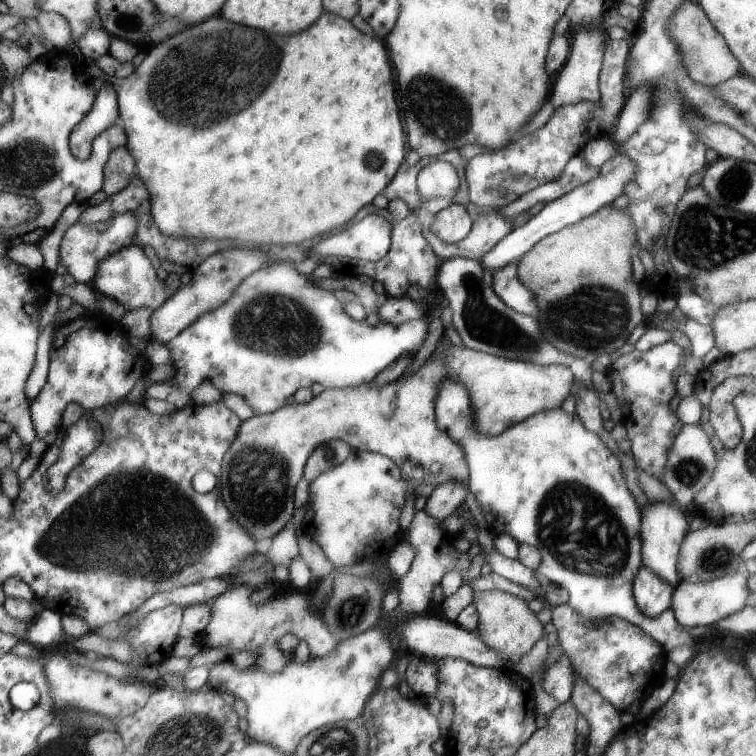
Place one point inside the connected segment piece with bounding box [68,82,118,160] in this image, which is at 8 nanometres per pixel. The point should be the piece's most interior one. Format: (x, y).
(104, 111)

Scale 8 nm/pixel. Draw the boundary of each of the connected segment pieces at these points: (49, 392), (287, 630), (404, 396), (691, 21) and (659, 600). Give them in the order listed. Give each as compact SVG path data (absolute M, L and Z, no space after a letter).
M91 310L84 311L82 318L55 332L51 346L48 382L40 394L31 402L31 419L35 436L45 440L47 446L54 442L54 434L61 427L67 404L81 404L85 410L123 402L138 382L146 377L149 364L141 354L131 355L127 351L130 337L121 326L106 314Z
M232 586L230 590L223 592L217 599L210 602L211 619L208 626L194 638L202 649L226 648L231 653L247 651L253 655L254 665L267 673L279 673L294 660L291 652L282 652L280 638L290 634L296 634L299 640L305 640L309 646L311 656L322 658L332 652L337 646L338 640L329 626L322 619L321 613L313 612L308 605L310 598L305 593L280 593L274 595L268 602L256 603L250 600L254 592L253 586Z
M444 345L443 349L436 349L418 370L413 373L404 372L392 382L380 386L364 383L357 387L324 389L322 393L313 396L310 402L285 404L277 411L255 414L243 420L237 438L222 457L219 481L225 504L254 539L262 545L268 544L286 526L295 511L294 488L302 478L302 472L305 472L302 468L306 466L310 455L322 443L336 439L346 441L353 449L390 457L401 467L401 475L410 488L415 489L419 484L434 484L437 487L446 481L458 481L467 485L469 461L466 452L461 444L454 442L453 437L446 436L446 432L437 424L437 396L441 392L441 382L447 377L456 377L468 388L473 412L476 413L476 426L489 437L499 435L535 412L557 409L576 382L573 370L562 365L537 365L530 361L510 360L484 351L475 351L466 346Z
M694 2L681 4L680 10L669 20L669 32L681 50L689 77L702 85L717 85L741 72L740 61L732 54L728 42L706 16L705 9Z
M642 564L633 580L634 596L646 616L658 616L670 608L673 586Z

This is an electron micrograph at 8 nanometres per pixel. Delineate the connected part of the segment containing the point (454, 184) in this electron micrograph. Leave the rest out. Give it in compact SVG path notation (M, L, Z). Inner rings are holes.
M436 158L417 174L417 191L423 199L453 197L460 183L455 166L443 158Z

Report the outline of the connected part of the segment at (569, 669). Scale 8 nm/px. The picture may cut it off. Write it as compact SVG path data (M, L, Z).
M564 653L556 664L545 670L544 675L544 690L554 696L559 704L571 699L576 674L568 654Z

